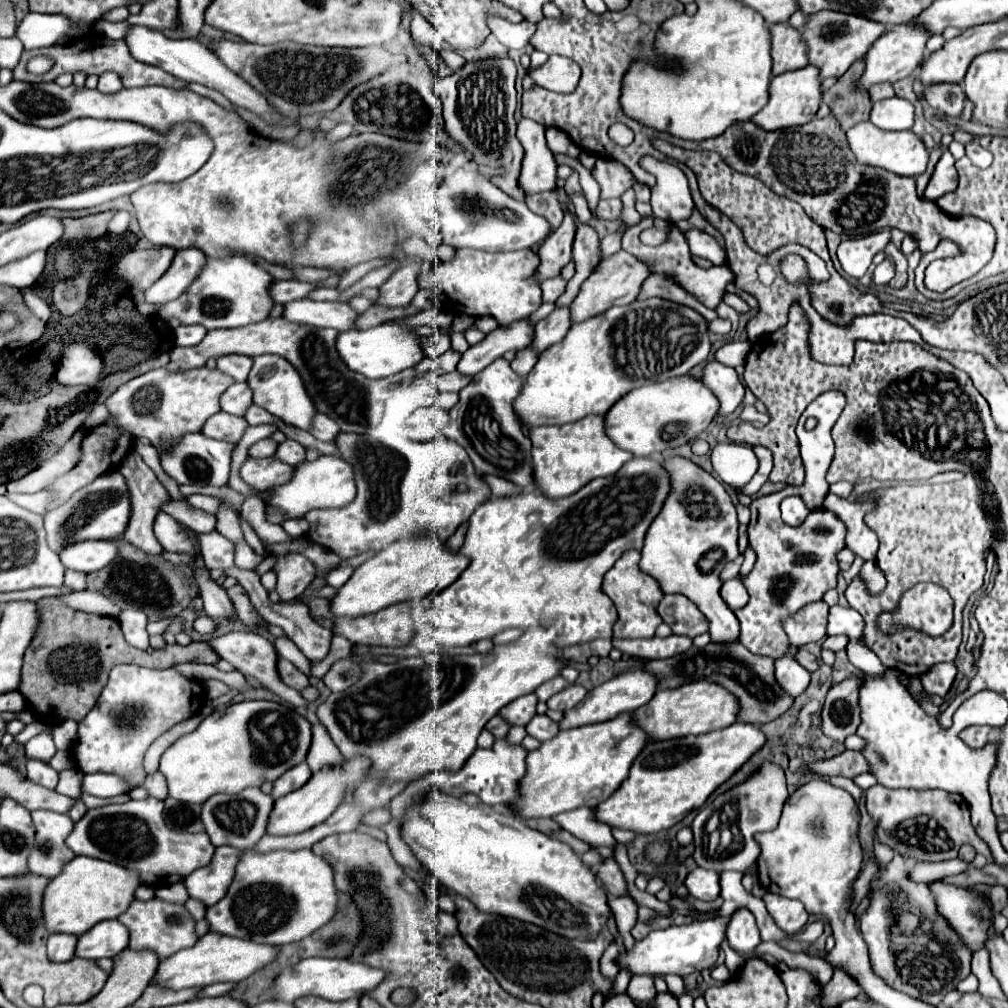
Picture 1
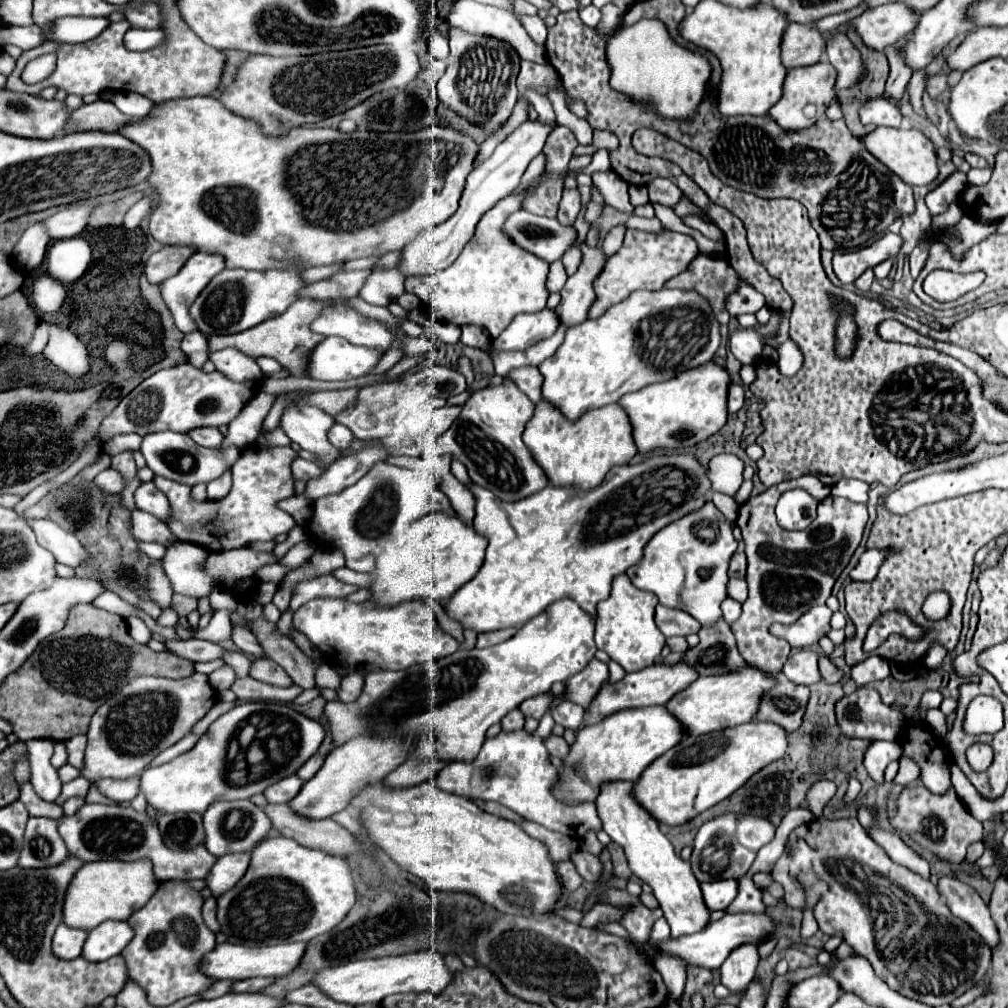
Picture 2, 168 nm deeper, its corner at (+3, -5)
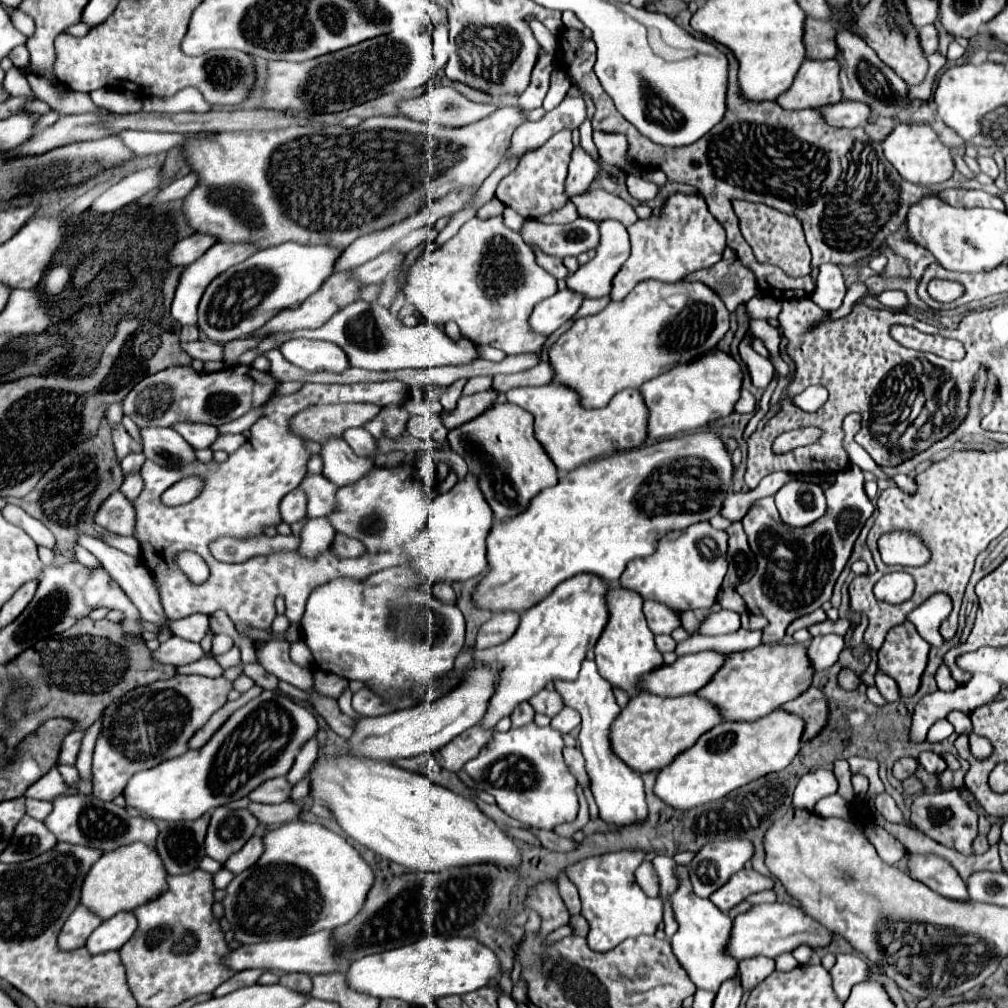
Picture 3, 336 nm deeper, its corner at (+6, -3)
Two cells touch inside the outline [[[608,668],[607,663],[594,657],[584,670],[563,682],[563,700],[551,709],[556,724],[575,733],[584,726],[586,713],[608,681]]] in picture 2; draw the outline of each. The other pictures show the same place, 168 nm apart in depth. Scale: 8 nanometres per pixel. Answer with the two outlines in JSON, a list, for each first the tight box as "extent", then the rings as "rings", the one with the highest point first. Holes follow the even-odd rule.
[{"extent":[563,657,608,713],"rings":[[[594,657],[584,670],[563,682],[563,700],[582,706],[586,713],[590,712],[594,699],[608,681],[608,668],[607,663]]]},{"extent":[551,700,587,733],"rings":[[[562,700],[559,701],[559,704],[553,706],[551,715],[556,724],[577,733],[584,726],[587,714],[583,711],[582,706]]]}]

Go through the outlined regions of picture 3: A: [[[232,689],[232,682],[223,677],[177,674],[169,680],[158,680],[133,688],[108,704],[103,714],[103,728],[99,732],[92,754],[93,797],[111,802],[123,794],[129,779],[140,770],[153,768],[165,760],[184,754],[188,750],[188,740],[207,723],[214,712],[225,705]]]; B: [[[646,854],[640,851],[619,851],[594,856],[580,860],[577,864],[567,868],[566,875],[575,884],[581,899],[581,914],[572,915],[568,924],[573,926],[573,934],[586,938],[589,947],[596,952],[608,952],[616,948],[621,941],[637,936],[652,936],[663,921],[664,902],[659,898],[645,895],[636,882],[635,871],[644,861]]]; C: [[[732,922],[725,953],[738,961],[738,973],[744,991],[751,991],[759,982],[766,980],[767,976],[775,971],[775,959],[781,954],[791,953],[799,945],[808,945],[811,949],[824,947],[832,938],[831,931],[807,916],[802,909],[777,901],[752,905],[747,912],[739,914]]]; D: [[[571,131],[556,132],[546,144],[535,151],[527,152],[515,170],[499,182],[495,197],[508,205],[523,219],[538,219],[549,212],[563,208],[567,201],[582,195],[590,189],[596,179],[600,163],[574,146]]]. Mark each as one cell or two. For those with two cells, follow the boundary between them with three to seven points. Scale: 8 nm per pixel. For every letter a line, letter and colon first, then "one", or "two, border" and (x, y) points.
A: one
B: two, border (580, 914), (588, 923), (589, 929), (586, 937)
C: two, border (774, 959), (766, 955), (755, 955), (738, 962)
D: two, border (575, 146), (571, 152), (563, 186), (563, 192), (568, 200)

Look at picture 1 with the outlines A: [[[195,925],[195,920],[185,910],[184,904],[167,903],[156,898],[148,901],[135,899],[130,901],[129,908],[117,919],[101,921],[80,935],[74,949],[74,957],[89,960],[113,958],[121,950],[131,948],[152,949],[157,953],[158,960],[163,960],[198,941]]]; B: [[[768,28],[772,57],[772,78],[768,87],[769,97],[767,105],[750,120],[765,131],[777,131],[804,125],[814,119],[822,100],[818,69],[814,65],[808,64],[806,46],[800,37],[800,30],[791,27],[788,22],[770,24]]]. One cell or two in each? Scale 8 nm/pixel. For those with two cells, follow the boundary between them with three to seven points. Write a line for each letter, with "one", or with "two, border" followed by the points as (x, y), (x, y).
A: two, border (117, 918), (128, 931), (128, 947)
B: two, border (808, 64), (790, 70), (772, 76)

